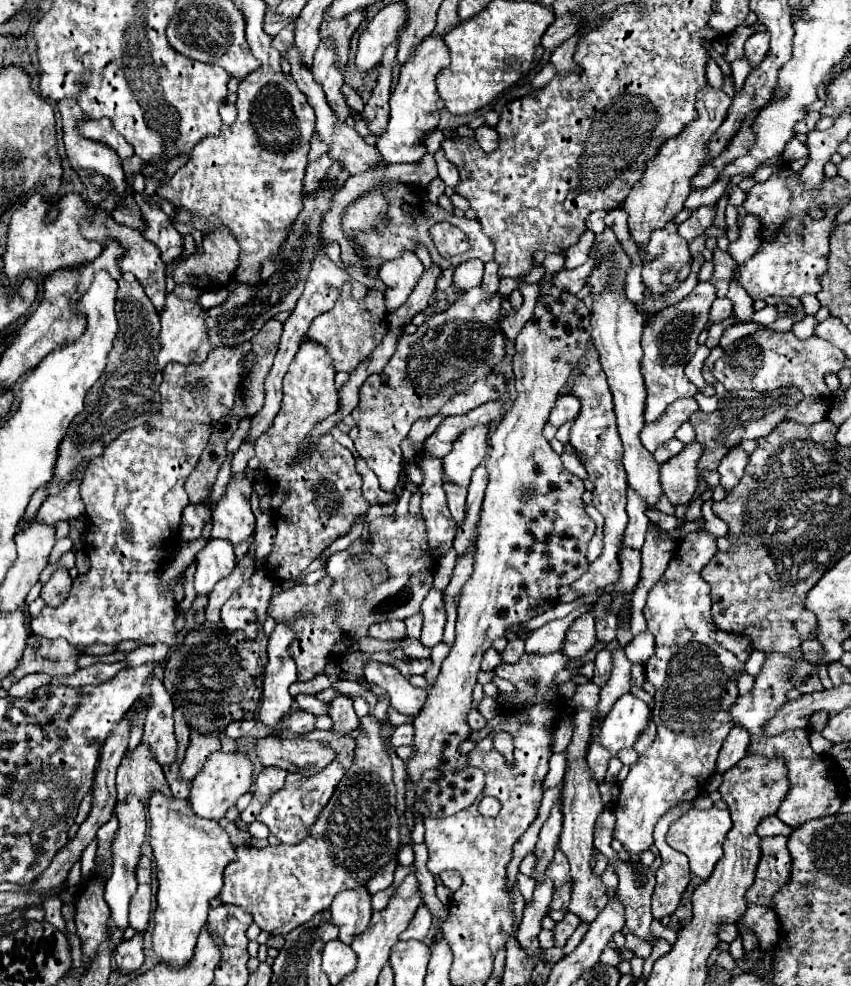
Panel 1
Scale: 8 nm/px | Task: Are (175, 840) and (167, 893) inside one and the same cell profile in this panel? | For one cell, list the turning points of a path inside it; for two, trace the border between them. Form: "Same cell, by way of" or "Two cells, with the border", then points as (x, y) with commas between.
Same cell, by way of (172, 867)

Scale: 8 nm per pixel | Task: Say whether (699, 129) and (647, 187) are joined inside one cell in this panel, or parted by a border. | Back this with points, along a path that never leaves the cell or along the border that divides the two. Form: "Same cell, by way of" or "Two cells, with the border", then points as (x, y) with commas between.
Same cell, by way of (666, 165)

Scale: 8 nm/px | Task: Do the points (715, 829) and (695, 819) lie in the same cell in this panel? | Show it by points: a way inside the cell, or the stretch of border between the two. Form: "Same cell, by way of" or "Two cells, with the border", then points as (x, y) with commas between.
Same cell, by way of (704, 824)

